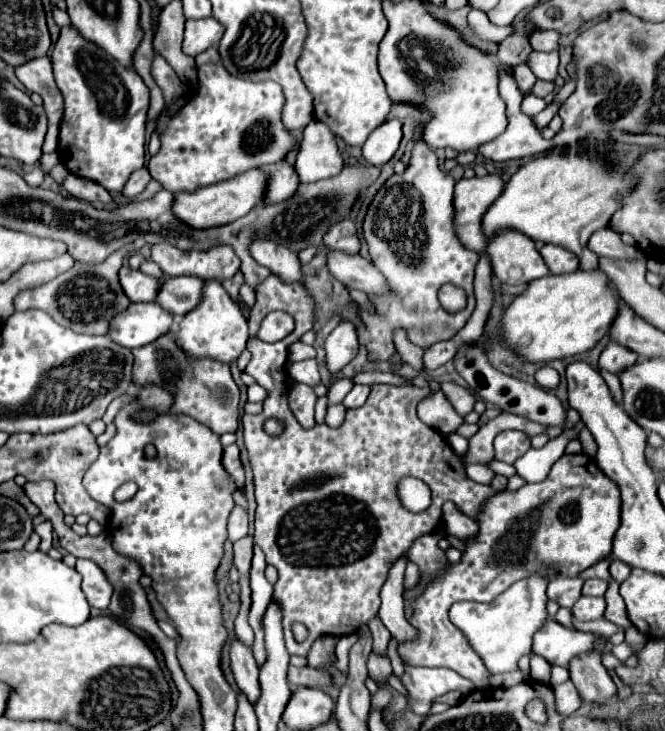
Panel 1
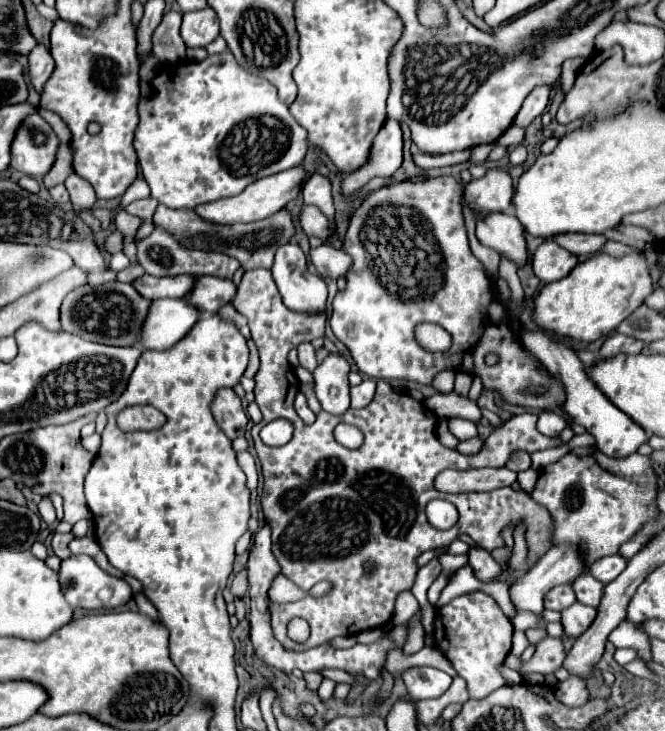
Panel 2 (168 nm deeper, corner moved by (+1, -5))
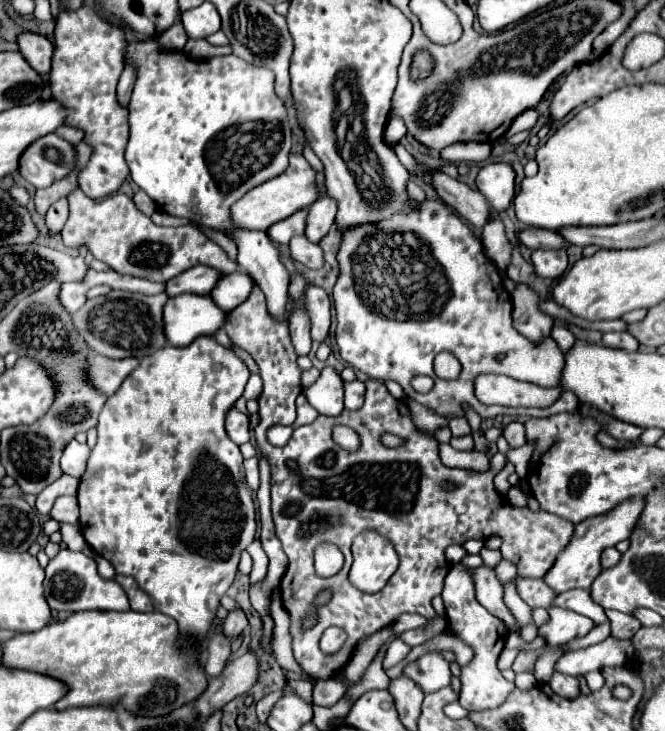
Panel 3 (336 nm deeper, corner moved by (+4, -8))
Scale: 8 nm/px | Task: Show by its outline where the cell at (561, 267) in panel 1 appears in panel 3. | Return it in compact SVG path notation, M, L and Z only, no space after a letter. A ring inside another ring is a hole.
M559 248L559 250L533 250L531 260L533 260L537 276L551 278L551 280L561 278L561 274L569 266L565 248Z

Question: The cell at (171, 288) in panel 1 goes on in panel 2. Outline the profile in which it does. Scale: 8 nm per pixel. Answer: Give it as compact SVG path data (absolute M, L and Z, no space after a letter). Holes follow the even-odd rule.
M198 277L192 291L186 295L186 301L190 305L196 305L196 309L202 313L216 313L224 303L232 301L234 291L236 287L230 279Z

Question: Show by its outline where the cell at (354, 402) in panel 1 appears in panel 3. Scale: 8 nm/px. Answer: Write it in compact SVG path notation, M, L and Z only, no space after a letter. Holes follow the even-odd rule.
M359 380L345 382L345 408L347 410L357 410L363 404L363 394L365 394L365 384Z

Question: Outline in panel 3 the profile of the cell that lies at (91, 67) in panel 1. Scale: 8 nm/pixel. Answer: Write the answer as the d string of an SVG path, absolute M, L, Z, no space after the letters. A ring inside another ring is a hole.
M89 6L75 12L61 12L57 16L53 70L49 74L49 82L53 98L69 110L65 124L81 128L87 136L87 144L95 148L89 164L79 172L79 188L93 200L117 192L129 176L129 168L123 158L125 144L129 140L127 110L119 106L115 94L119 76L125 68L125 46L123 28L107 22Z

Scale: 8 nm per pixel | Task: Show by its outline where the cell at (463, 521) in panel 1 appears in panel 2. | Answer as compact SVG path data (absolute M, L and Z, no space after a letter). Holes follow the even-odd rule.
M470 547L468 549L468 565L474 569L474 575L480 581L492 581L496 575L500 575L500 565L494 561L492 553L482 547Z

